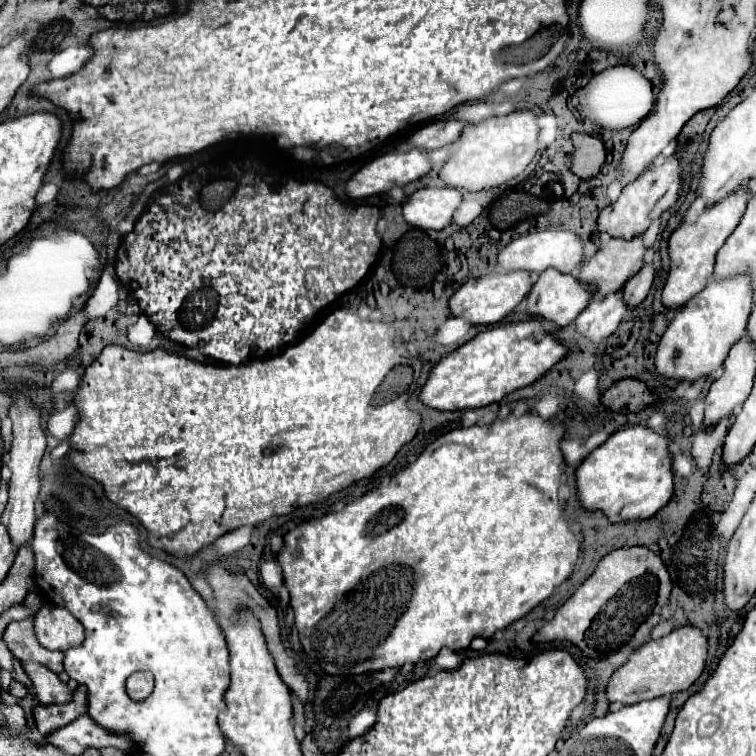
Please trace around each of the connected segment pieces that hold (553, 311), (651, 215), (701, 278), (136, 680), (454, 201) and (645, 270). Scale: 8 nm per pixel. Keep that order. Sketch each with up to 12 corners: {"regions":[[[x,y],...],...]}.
{"regions":[[[546,269],[522,309],[566,327],[586,309],[588,285]],[[680,155],[652,165],[598,217],[598,231],[630,241],[670,209]],[[738,189],[668,241],[662,305],[674,311],[708,285],[718,249],[748,197]],[[150,671],[130,677],[130,697],[142,701],[152,693],[154,677]],[[452,187],[418,189],[402,205],[418,229],[450,225],[462,193]],[[644,265],[622,289],[628,309],[640,305],[654,281],[652,265]]]}

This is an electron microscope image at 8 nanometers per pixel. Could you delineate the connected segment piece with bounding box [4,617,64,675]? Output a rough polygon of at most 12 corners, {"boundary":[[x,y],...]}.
{"boundary":[[32,617],[12,621],[4,641],[16,659],[34,659],[56,675],[64,653],[48,651],[34,635]]}

